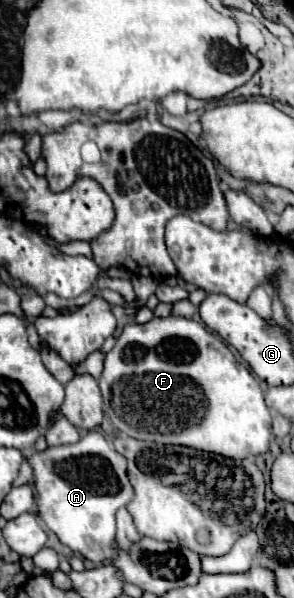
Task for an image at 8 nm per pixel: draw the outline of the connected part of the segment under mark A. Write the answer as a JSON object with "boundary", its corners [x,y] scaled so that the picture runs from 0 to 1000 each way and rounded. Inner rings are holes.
{"boundary":[[[299,721],[252,744],[163,747],[150,758],[95,764],[116,784],[116,824],[129,828],[143,871],[224,915],[327,945],[388,935],[395,855],[429,848],[435,834],[456,828],[429,794],[429,768],[347,727],[340,721]]]}

